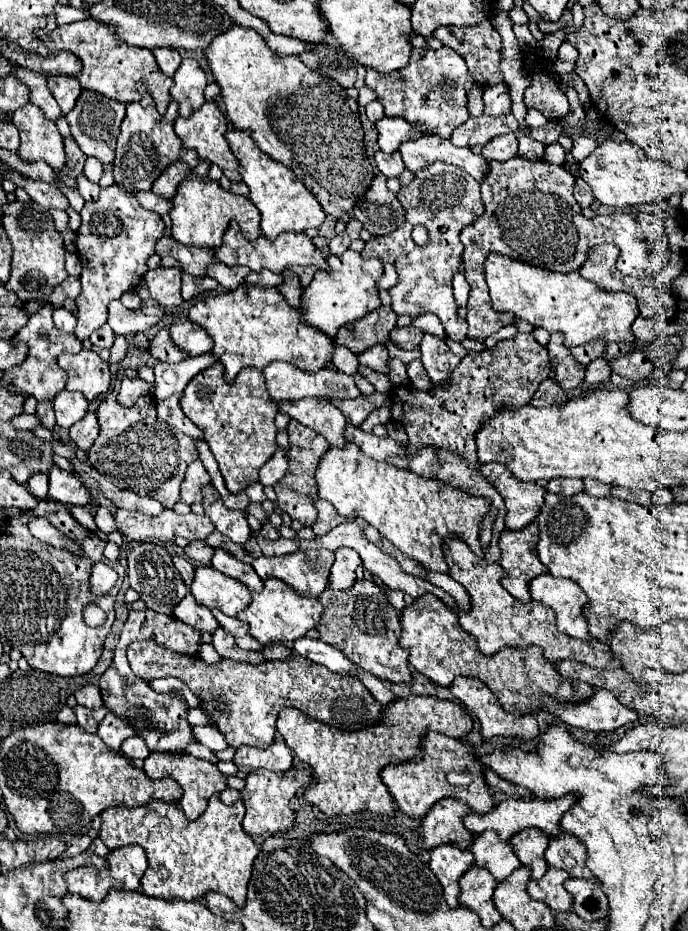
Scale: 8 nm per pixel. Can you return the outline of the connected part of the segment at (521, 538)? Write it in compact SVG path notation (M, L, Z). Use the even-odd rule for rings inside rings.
M532 522L522 530L506 530L500 536L500 566L506 572L506 578L502 580L502 586L522 604L528 604L530 592L528 584L532 578L546 572L544 564L538 560L536 554L538 544L538 524Z

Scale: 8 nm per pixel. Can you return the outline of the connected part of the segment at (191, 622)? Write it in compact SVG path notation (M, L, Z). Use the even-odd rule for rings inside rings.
M186 594L186 598L174 608L174 618L182 620L184 624L200 630L200 632L214 632L220 624L216 624L212 612L208 608L202 608L192 600L192 594Z

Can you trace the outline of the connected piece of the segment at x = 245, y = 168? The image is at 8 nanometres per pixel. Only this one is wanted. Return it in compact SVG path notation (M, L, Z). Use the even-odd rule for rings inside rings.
M228 130L226 140L230 144L230 150L238 158L238 170L246 186L250 188L250 200L260 210L260 228L266 238L276 238L280 232L302 232L306 228L320 228L326 214L312 192L306 190L306 186L294 176L290 168L284 164L272 160L268 154L264 154L256 142L252 140L248 130Z

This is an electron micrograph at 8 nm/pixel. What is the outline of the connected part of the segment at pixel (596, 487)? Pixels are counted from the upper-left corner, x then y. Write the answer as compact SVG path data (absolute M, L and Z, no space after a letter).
M584 478L584 492L588 496L596 496L596 498L604 498L610 494L610 486L592 478Z

